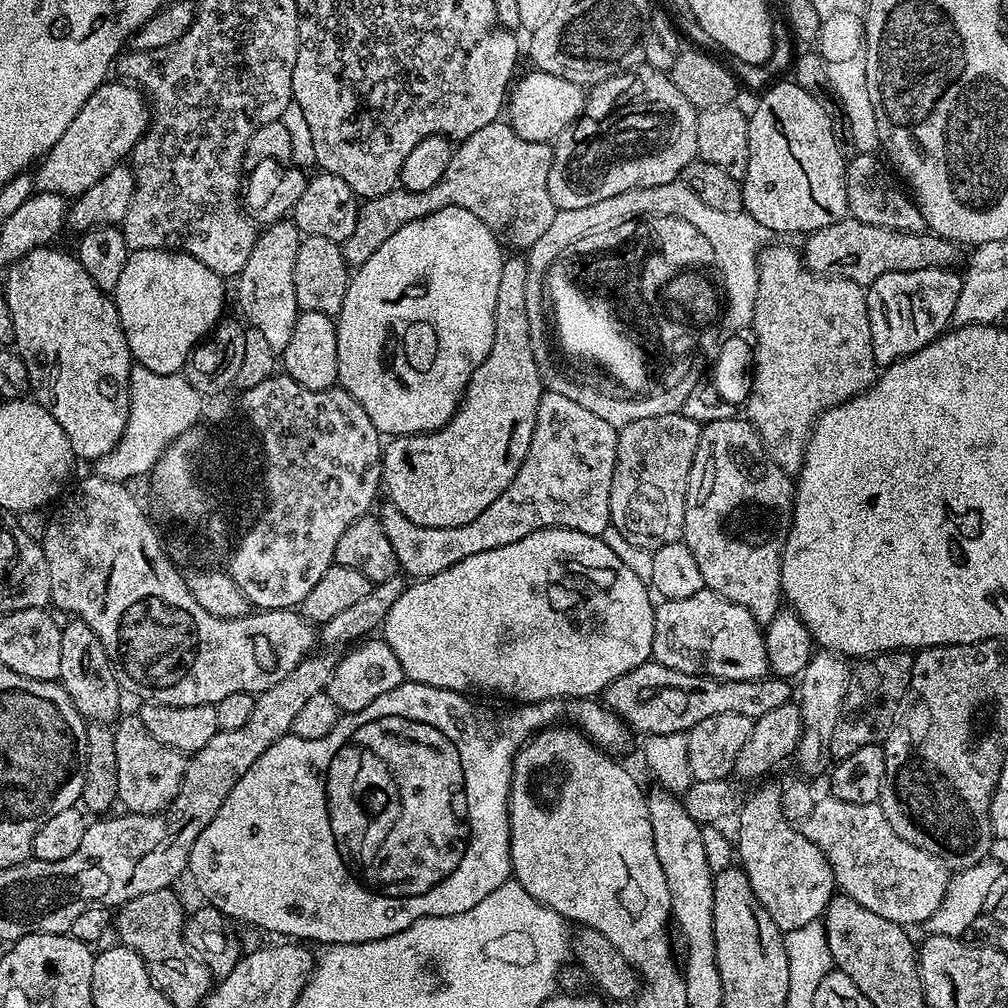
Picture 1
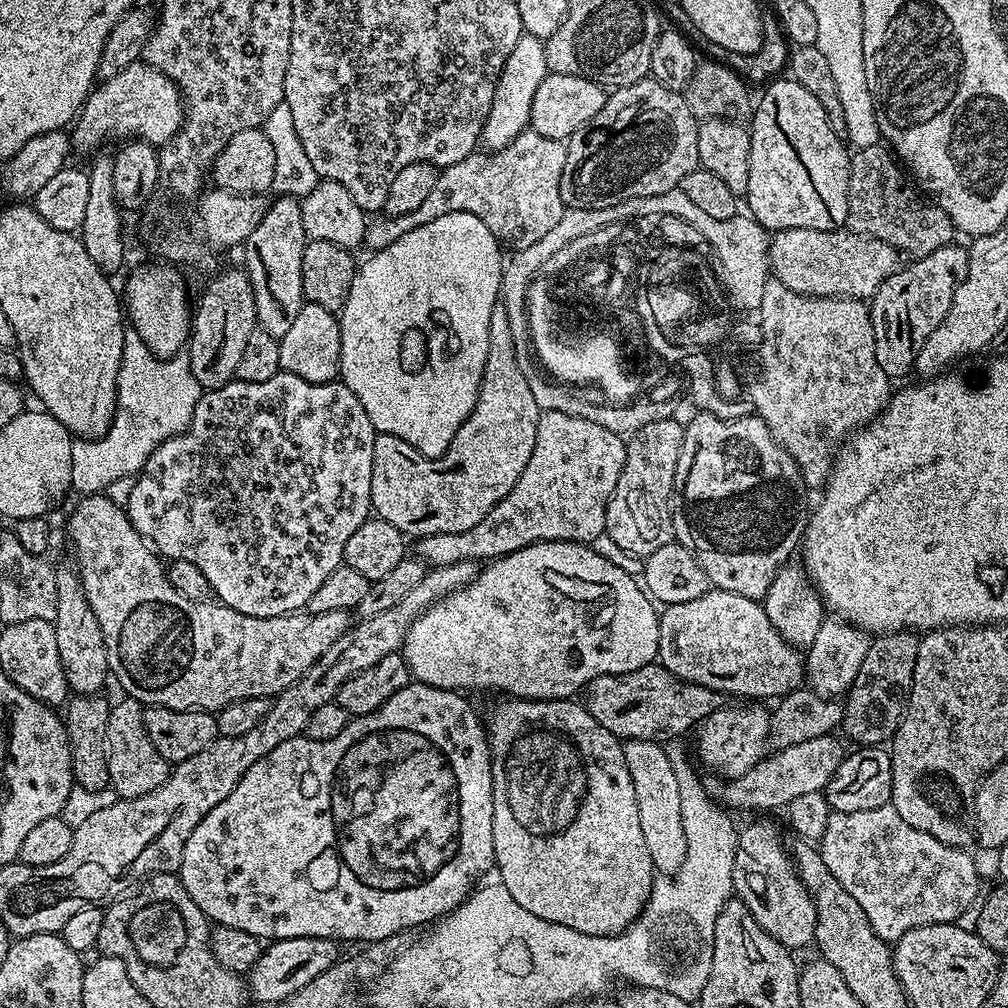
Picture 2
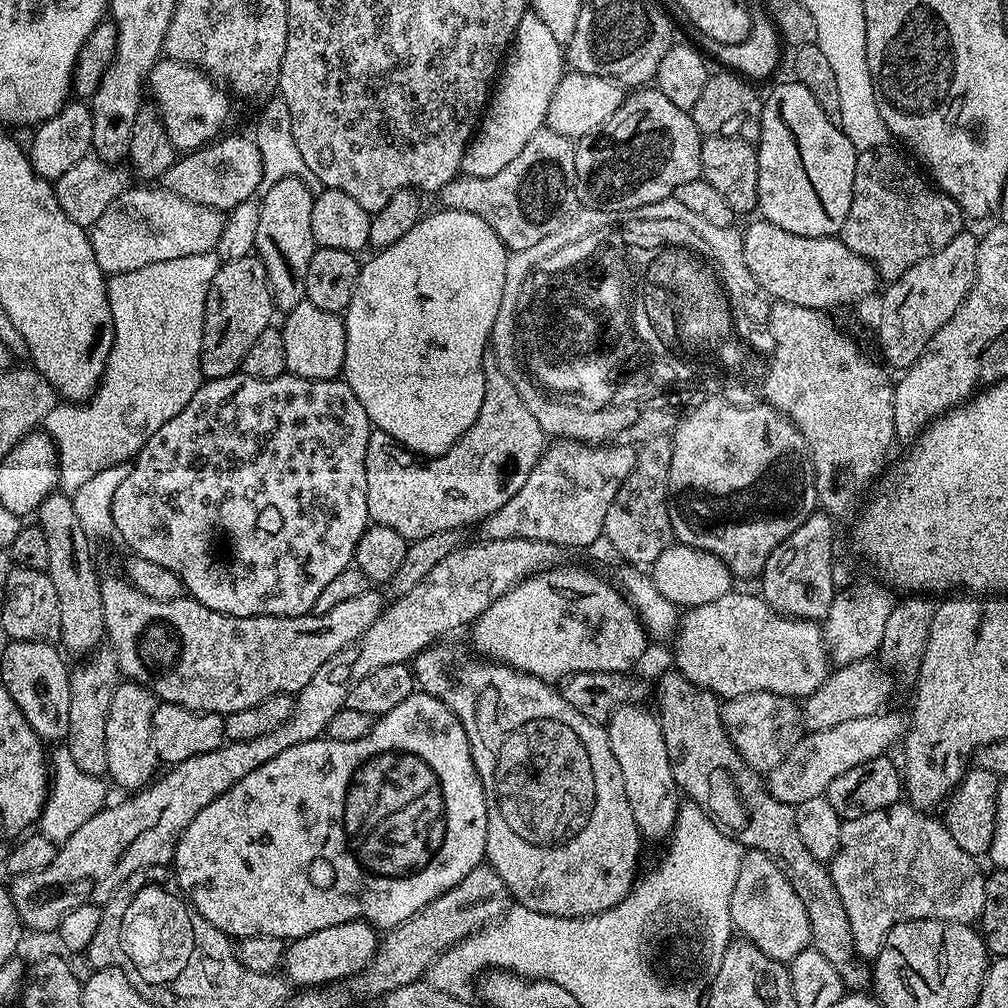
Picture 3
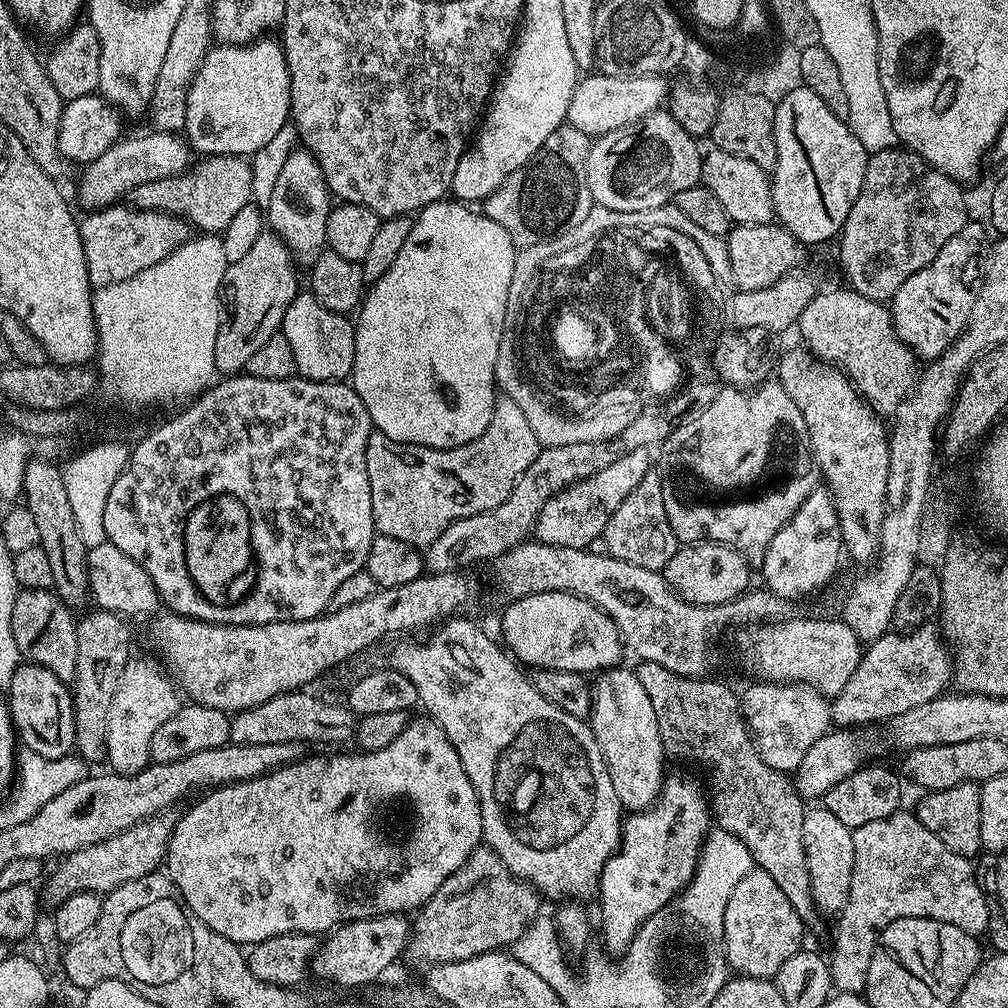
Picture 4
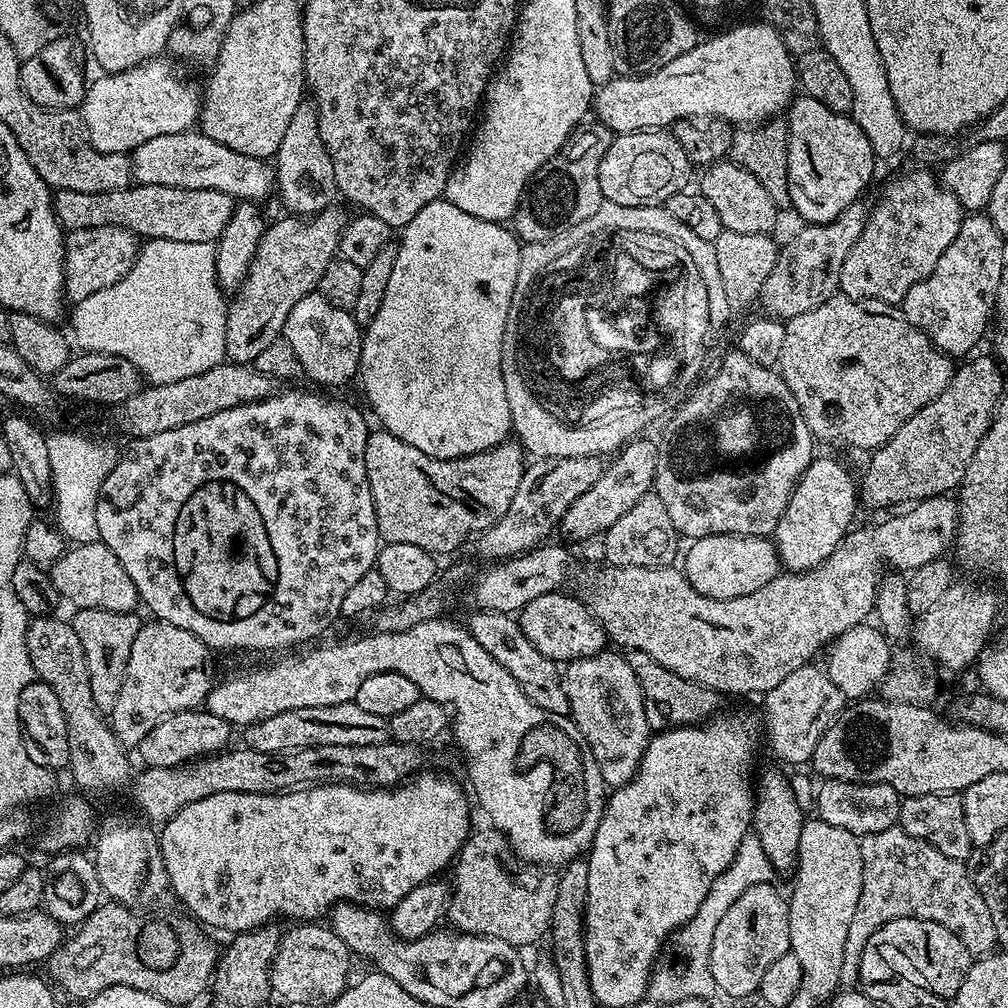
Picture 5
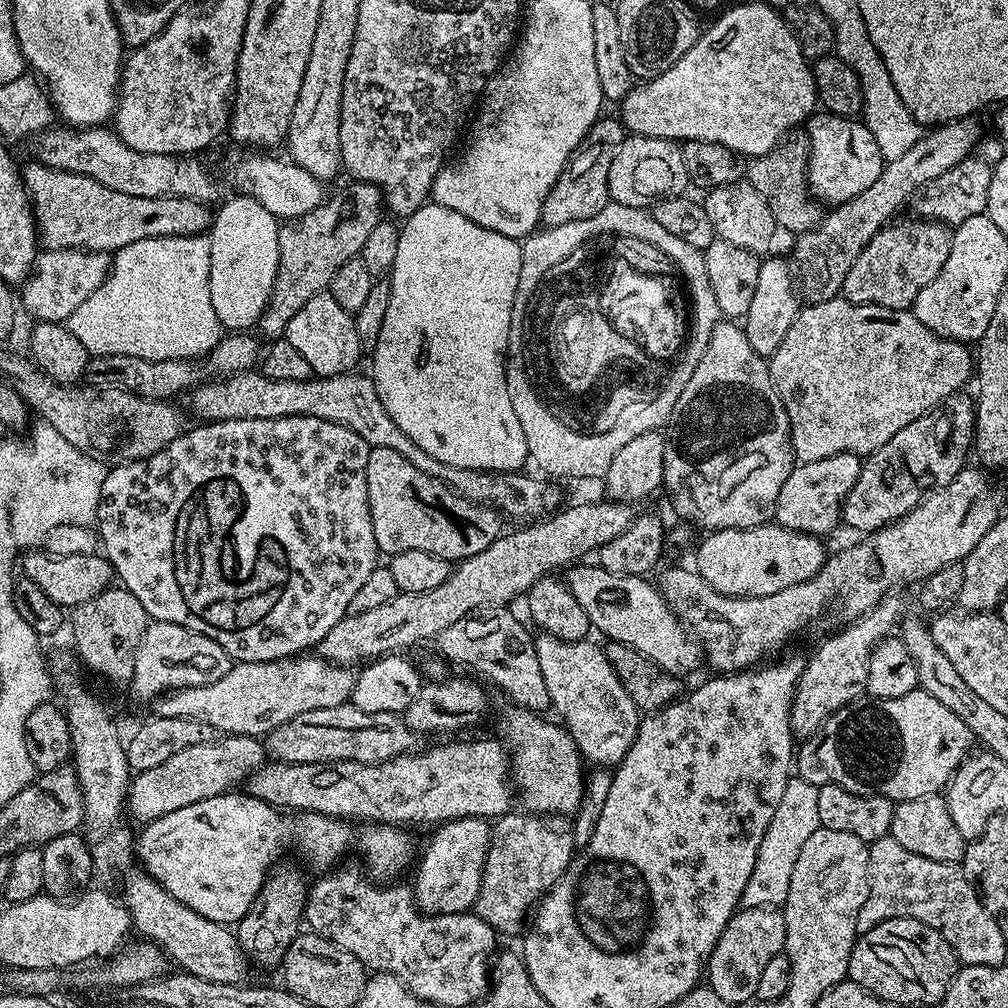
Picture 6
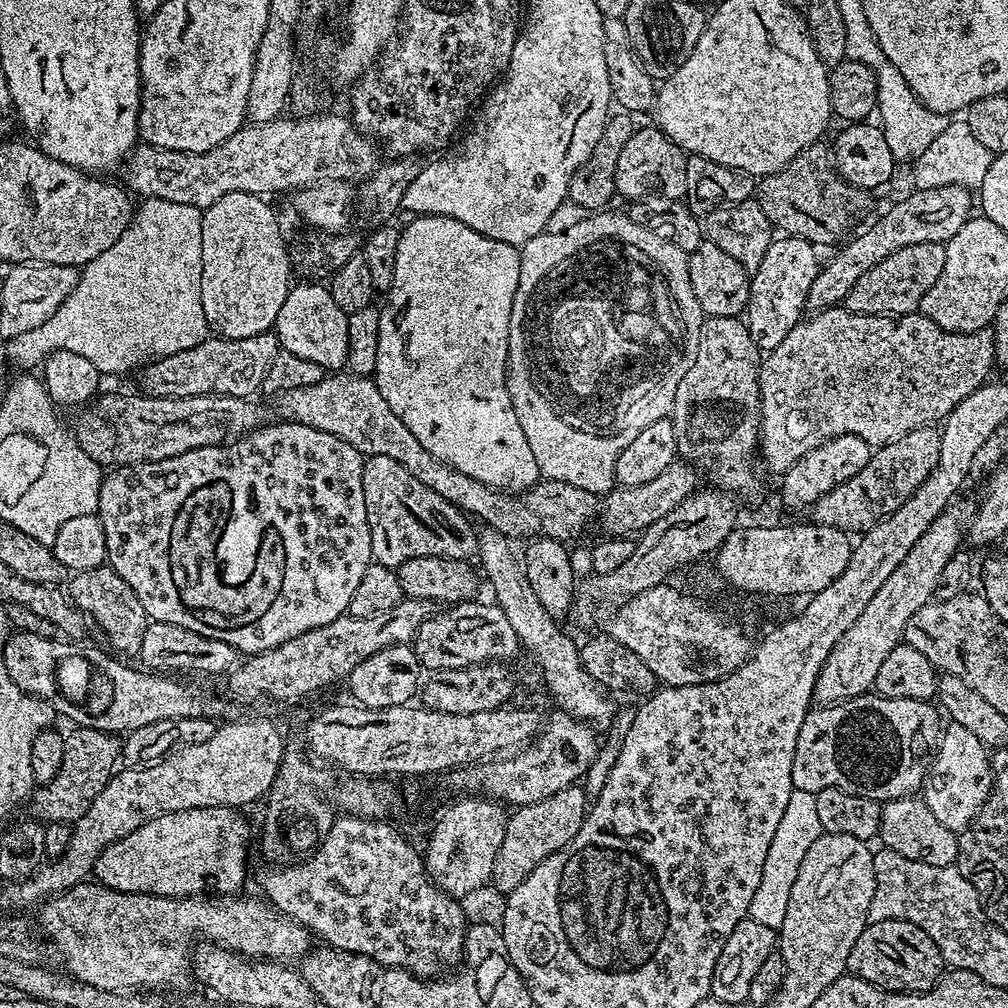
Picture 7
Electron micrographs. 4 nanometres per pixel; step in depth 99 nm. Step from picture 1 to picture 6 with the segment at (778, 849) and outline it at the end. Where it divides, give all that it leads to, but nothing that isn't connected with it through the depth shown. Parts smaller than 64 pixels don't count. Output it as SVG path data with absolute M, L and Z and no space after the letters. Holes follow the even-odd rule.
M772 908L739 909L727 923L722 937L708 958L706 980L718 998L734 1006L746 1003L755 997L759 975L771 958L783 953L786 926L783 913Z

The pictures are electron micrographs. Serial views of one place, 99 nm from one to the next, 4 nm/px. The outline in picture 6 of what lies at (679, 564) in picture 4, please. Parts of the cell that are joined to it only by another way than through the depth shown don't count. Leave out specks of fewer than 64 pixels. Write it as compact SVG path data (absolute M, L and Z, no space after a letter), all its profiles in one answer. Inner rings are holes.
M775 522L749 528L718 528L705 536L708 537L696 548L694 568L723 596L778 594L778 590L818 574L826 559L825 541L821 537L792 532Z

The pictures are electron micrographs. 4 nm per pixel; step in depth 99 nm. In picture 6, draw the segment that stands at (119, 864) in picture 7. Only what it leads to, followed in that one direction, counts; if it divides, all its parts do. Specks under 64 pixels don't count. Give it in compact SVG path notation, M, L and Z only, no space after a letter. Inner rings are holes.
M244 790L223 792L214 798L202 798L190 806L182 806L182 810L174 810L170 814L162 814L162 818L154 818L139 829L138 839L134 844L134 852L148 875L153 876L167 892L174 894L178 902L190 906L202 918L213 920L219 924L235 925L250 910L258 890L264 885L274 861L276 852L292 847L300 852L300 856L308 864L313 864L320 870L328 870L337 863L339 856L344 856L355 842L364 855L363 867L367 875L376 882L392 882L396 876L412 860L412 840L407 831L396 826L378 824L368 826L365 832L356 832L351 823L335 816L323 816L317 812L297 811L295 814L285 814L281 809L262 802L248 795Z

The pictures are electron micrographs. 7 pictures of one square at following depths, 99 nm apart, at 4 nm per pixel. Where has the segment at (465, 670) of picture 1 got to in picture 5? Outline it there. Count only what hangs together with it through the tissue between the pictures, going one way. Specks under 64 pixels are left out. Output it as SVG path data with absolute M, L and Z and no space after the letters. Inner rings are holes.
M557 590L542 594L542 598L534 598L534 602L527 604L518 613L520 628L526 638L530 638L532 645L551 660L571 662L597 656L606 648L604 629L588 611L587 603L583 599L575 600L572 596L563 596L564 594L563 591Z

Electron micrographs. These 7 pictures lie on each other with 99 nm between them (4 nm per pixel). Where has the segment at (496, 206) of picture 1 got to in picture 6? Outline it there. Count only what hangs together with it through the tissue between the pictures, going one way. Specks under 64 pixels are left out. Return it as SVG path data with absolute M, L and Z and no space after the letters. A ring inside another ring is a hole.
M601 118L596 121L595 126L588 131L586 143L568 161L568 165L546 194L539 221L544 228L562 226L566 222L578 222L582 218L594 218L598 210L602 210L610 203L608 195L610 162L614 162L614 154L618 154L625 138L626 129L619 119Z

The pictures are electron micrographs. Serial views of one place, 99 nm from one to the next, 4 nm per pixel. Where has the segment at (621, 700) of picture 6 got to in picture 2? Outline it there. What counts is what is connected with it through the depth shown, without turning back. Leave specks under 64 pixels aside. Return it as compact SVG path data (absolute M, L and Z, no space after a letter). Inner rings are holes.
M624 740L623 745L624 757L626 758L626 770L630 770L630 778L634 782L634 798L638 798L638 822L642 826L642 839L646 842L646 850L650 850L650 862L657 873L674 873L680 869L686 856L686 846L688 845L686 830L682 830L682 805L680 804L678 795L678 774L674 770L674 766L670 766L670 758L668 757L668 753L663 743L654 740Z

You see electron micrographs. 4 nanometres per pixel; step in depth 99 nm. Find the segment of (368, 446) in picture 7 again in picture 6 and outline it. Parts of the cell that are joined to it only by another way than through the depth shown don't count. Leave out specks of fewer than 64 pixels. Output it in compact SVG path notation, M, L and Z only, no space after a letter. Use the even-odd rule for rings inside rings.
M260 370L235 372L233 376L212 378L205 383L196 385L187 393L186 401L188 400L189 410L197 416L195 419L200 422L309 416L310 418L322 418L335 424L341 424L354 430L354 434L358 434L358 438L367 442L369 449L394 450L398 454L402 454L402 458L406 458L411 464L418 466L418 470L422 470L424 474L430 474L434 478L438 478L447 488L453 488L462 498L475 504L484 504L487 508L495 508L501 517L508 519L509 516L512 520L520 520L516 522L535 522L545 514L551 514L561 507L560 488L556 485L559 483L553 482L551 479L535 480L532 476L520 476L524 474L519 471L479 472L473 468L450 466L446 462L438 462L438 458L434 458L430 454L426 454L426 450L414 446L414 442L410 442L410 438L406 438L406 434L402 434L402 430L398 430L398 422L394 422L394 418L390 418L390 414L386 414L386 406L382 406L382 402L378 398L371 375L359 376L358 373L359 371L353 370L337 376L322 376L310 380L275 380L274 378L266 378L263 371Z

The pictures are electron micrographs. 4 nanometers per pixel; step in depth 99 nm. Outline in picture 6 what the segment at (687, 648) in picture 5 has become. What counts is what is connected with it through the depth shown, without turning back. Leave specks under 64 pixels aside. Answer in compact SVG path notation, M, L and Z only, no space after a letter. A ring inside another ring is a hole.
M965 466L947 488L937 488L928 493L907 516L894 520L885 528L865 535L861 544L852 544L841 552L827 557L824 565L806 582L798 582L794 586L786 586L786 590L778 590L778 594L765 596L723 596L714 590L700 577L699 572L688 568L668 568L658 579L660 593L672 607L672 612L687 626L692 635L700 642L706 664L709 664L716 674L743 672L757 667L771 652L776 652L791 636L799 634L803 628L808 628L827 608L833 608L840 622L855 622L875 604L879 604L885 596L893 591L895 584L904 584L907 580L923 578L942 570L942 566L960 564L986 538L988 531L995 526L996 520L1002 514L1000 508L1004 504L1004 496L994 481L988 480L987 471L979 472L973 466Z

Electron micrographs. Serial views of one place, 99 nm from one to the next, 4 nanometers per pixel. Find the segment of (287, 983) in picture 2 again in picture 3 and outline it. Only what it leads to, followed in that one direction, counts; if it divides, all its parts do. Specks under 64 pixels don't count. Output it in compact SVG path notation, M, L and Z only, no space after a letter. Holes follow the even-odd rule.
M351 920L338 926L326 926L326 930L318 930L309 936L293 940L285 947L282 972L293 985L304 984L300 986L308 990L344 982L372 961L377 943L377 929L365 920Z

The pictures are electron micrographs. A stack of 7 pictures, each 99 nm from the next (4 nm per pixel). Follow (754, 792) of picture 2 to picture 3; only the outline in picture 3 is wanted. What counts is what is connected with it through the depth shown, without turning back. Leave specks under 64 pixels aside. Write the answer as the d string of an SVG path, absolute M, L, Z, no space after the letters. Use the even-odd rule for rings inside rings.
M884 710L875 716L866 718L854 718L854 722L842 722L839 726L830 726L830 730L818 730L801 735L800 740L790 750L790 754L786 754L786 758L782 758L782 762L778 762L778 766L774 766L766 773L768 793L774 798L778 798L778 802L786 802L795 806L807 802L809 798L825 795L830 782L834 782L834 778L838 778L838 774L846 774L846 770L851 770L853 766L862 766L862 762L866 762L870 758L885 755L889 751L888 747L895 740L897 743L906 731L905 717L902 718L898 713L888 711Z

